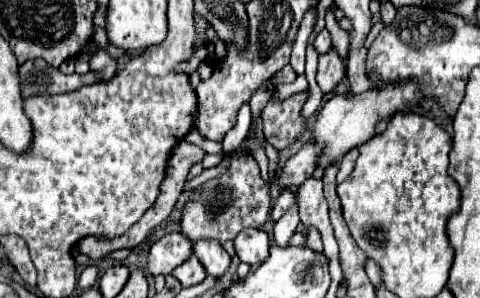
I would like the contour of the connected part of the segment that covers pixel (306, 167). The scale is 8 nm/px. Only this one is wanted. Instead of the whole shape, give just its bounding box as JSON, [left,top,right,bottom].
[276,142,322,188]

